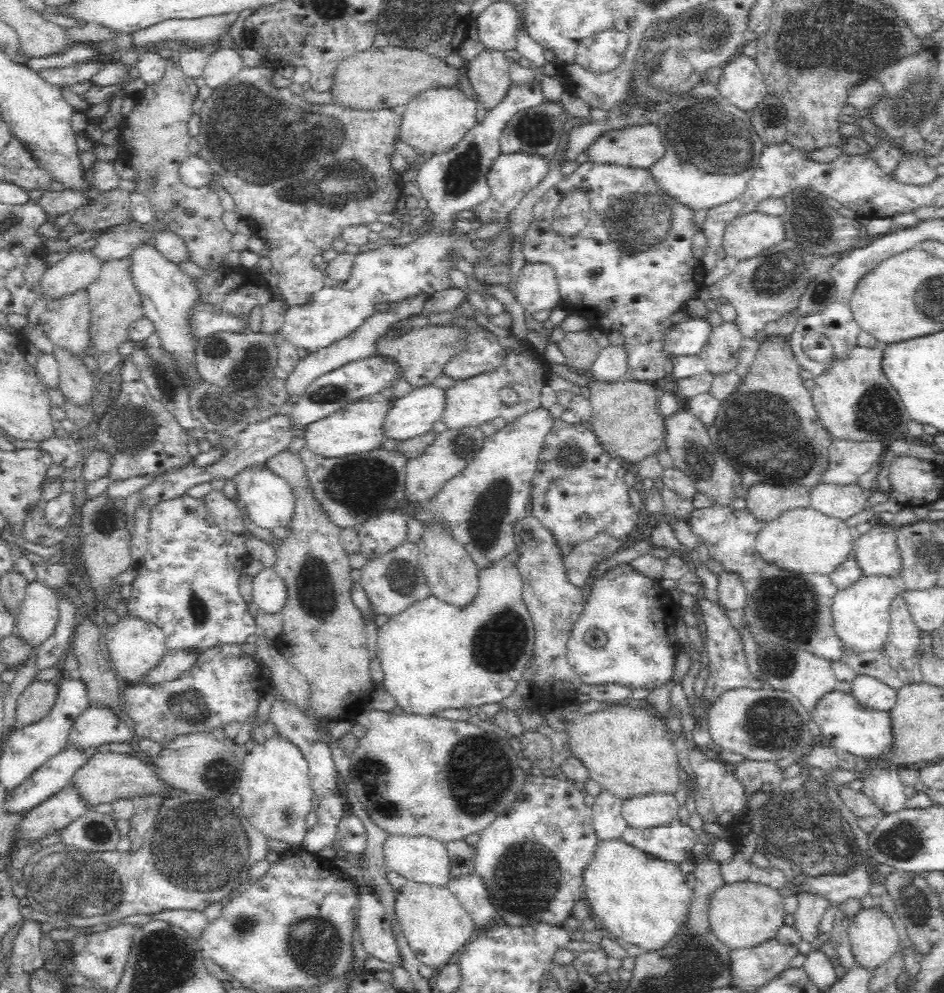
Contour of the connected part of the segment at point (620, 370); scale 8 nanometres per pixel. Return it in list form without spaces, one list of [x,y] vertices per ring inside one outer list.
[[[609,344],[601,350],[590,370],[596,381],[618,381],[627,377],[628,354],[623,346]]]

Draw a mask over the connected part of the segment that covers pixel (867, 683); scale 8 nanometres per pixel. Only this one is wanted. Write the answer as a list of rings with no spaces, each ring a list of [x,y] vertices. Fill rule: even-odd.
[[[857,675],[851,682],[851,695],[867,707],[880,711],[890,711],[897,700],[897,690],[888,687],[883,681],[868,675]]]

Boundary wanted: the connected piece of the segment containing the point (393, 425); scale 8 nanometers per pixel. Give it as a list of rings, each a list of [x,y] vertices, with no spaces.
[[[435,385],[415,388],[401,398],[392,398],[388,410],[382,418],[382,424],[380,424],[380,438],[384,442],[396,440],[396,442],[402,443],[405,440],[422,436],[432,431],[433,424],[442,416],[442,410],[444,410],[444,393]]]

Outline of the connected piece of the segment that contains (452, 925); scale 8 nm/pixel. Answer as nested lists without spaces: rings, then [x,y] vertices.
[[[407,880],[395,894],[395,913],[409,948],[421,964],[436,969],[446,965],[474,936],[475,922],[446,886]]]

